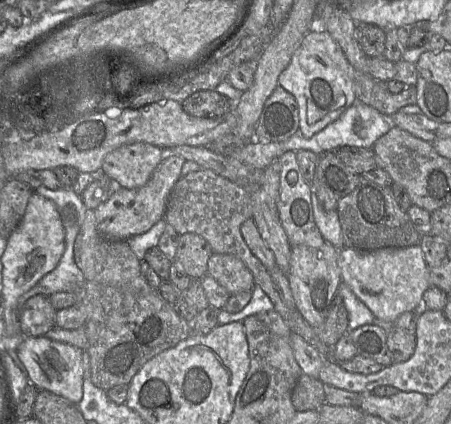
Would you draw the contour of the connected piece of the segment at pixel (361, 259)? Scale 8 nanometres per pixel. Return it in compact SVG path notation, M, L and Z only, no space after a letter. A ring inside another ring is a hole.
M420 245L375 251L339 250L337 264L344 282L384 325L393 325L403 313L422 309L423 293L431 286L429 268Z

